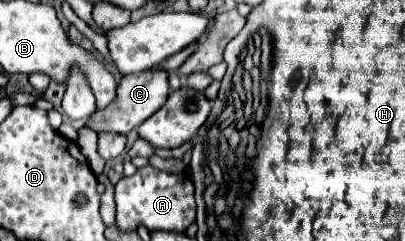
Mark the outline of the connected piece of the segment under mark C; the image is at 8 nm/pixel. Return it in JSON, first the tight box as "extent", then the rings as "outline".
{"extent":[87,67,169,135],"outline":[[[151,67],[151,69],[139,71],[139,73],[129,73],[129,75],[121,77],[121,81],[119,81],[119,103],[115,103],[115,107],[111,107],[111,111],[107,111],[107,115],[95,113],[91,117],[91,121],[87,121],[87,125],[95,133],[113,131],[113,133],[127,135],[131,129],[139,127],[151,113],[161,109],[163,103],[167,101],[167,95],[169,95],[169,71],[167,69]]]}

